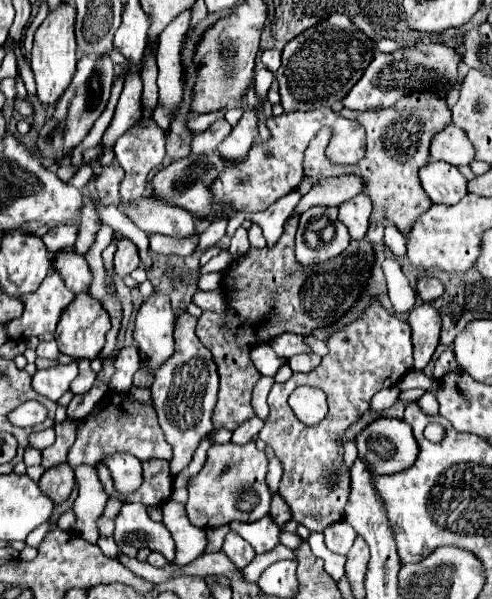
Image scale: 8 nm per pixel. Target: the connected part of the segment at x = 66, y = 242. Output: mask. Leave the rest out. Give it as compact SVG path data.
M58 224L58 226L54 226L54 228L44 236L44 244L46 244L46 248L54 254L56 250L72 248L74 242L76 242L76 238L78 238L78 226Z

